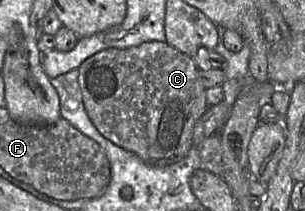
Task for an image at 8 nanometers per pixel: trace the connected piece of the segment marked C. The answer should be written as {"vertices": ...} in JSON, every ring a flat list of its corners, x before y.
{"vertices":[[150,41,125,49,99,51,82,62,78,71,85,110,105,138,154,167,177,163,193,148,193,131,206,110,206,95,198,67,189,55,166,42]]}

